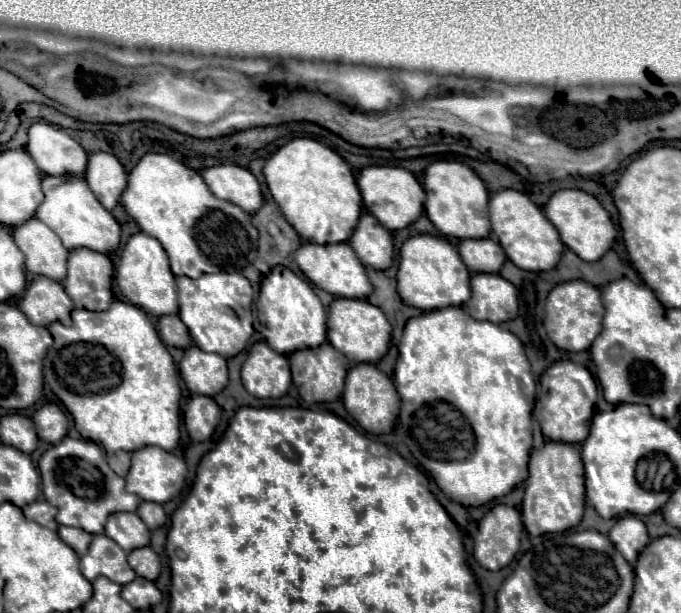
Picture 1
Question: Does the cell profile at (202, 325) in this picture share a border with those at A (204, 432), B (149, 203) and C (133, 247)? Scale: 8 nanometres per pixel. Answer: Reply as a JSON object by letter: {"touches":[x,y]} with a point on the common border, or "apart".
{"A":"apart","B":{"touches":[209,272]},"C":{"touches":[178,303]}}

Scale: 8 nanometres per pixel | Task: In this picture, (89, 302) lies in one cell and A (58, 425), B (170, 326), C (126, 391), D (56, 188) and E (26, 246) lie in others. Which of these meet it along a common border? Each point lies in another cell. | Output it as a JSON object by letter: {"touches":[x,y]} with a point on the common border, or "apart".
{"A":"apart","B":"apart","C":{"touches":[95,310]},"D":{"touches":[91,249]},"E":{"touches":[66,266]}}

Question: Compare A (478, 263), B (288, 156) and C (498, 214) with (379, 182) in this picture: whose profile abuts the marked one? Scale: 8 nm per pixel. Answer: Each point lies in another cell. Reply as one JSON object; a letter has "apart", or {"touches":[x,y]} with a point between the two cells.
{"A":"apart","B":{"touches":[359,192]},"C":"apart"}

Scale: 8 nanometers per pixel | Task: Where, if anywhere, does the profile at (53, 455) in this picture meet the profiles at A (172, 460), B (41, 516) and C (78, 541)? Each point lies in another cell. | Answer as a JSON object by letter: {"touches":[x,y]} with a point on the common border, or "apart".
{"A":{"touches":[130,491]},"B":{"touches":[53,507]},"C":{"touches":[77,527]}}

